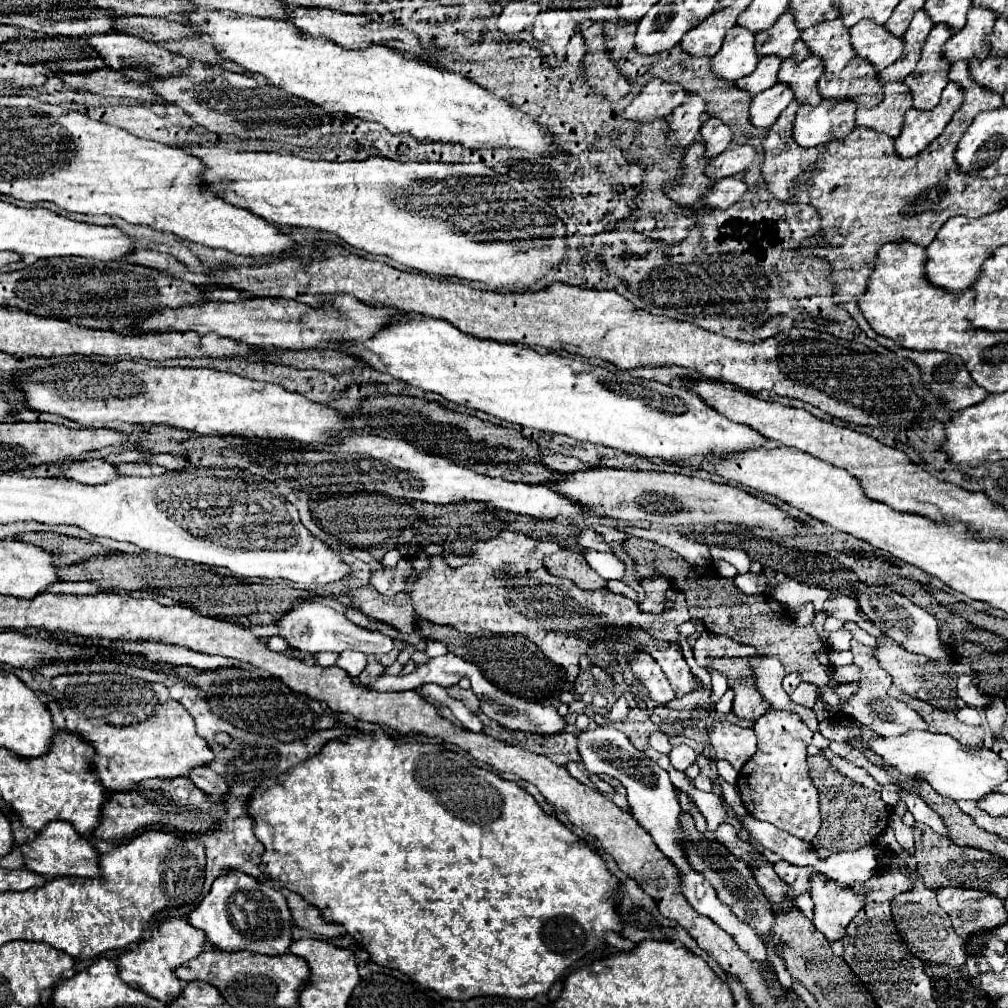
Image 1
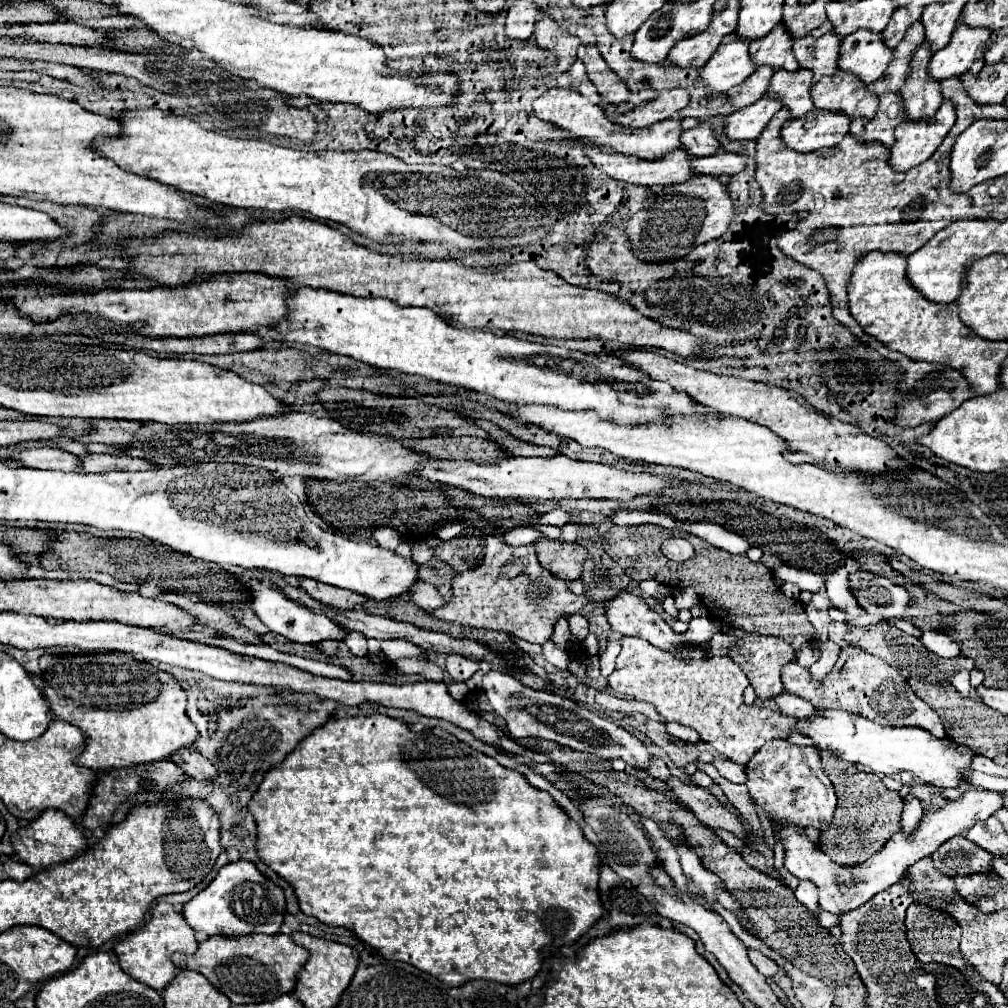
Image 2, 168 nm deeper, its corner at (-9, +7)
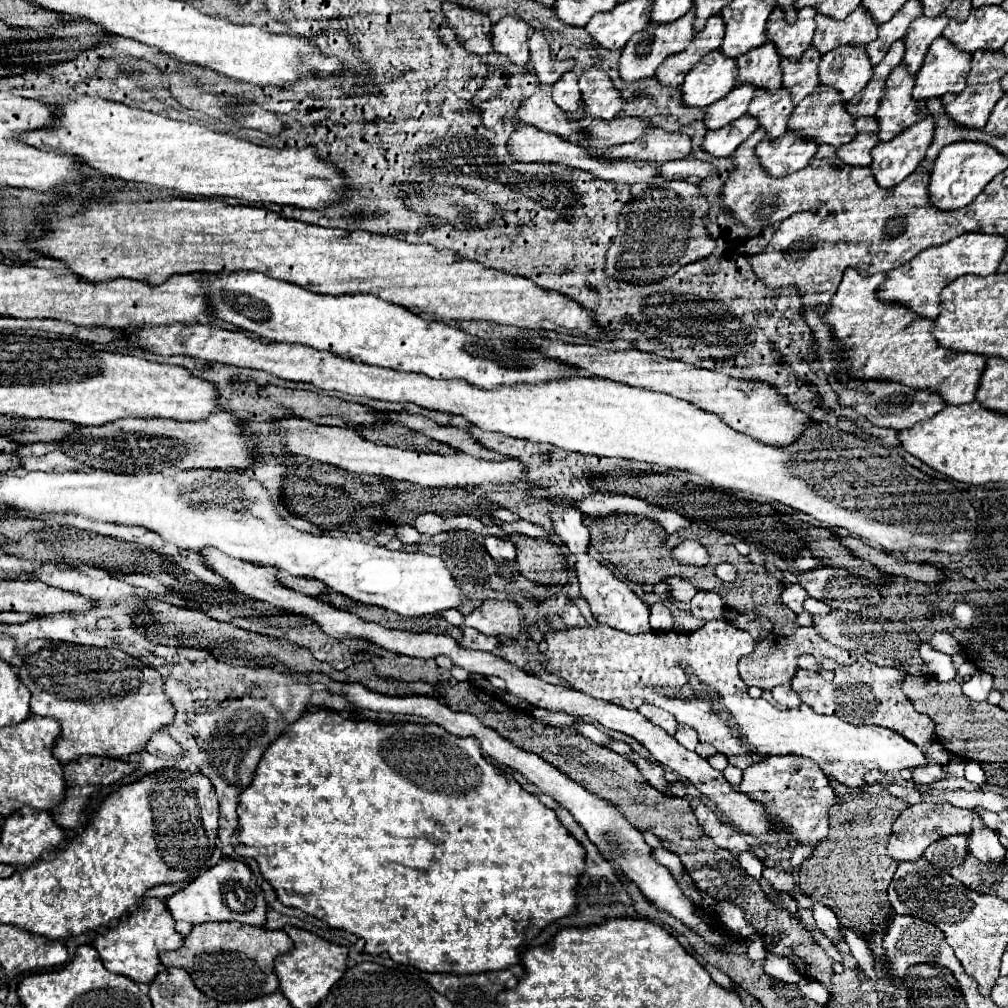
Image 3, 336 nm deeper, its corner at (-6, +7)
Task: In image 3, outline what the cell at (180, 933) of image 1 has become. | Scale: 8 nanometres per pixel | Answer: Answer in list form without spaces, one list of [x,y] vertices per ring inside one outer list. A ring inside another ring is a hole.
[[[145,898],[137,912],[129,914],[129,918],[115,928],[109,928],[107,934],[101,934],[93,940],[95,950],[99,952],[103,966],[113,972],[131,978],[137,984],[149,984],[159,968],[159,952],[161,950],[177,950],[183,944],[183,936],[175,932],[175,920],[169,916],[163,900],[159,898]]]

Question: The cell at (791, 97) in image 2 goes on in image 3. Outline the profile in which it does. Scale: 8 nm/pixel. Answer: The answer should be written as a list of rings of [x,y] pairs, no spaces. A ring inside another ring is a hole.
[[[781,88],[781,92],[775,94],[755,92],[747,114],[759,122],[759,126],[767,132],[767,138],[779,138],[785,134],[785,122],[789,120],[789,112],[793,112],[793,108],[789,90]]]

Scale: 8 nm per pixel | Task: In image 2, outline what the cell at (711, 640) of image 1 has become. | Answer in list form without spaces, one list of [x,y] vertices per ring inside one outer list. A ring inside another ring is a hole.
[[[744,634],[740,638],[736,638],[736,644],[730,646],[728,656],[738,662],[738,666],[742,668],[742,672],[748,676],[750,686],[754,688],[756,696],[766,700],[766,698],[776,698],[778,694],[782,694],[782,682],[780,682],[780,668],[786,662],[794,660],[794,650],[792,646],[788,646],[784,640],[774,638],[774,636],[764,636],[764,634]]]

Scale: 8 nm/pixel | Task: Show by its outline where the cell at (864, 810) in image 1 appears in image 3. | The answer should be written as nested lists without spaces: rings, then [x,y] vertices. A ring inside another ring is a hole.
[[[833,778],[829,780],[833,782],[841,804],[833,806],[833,812],[829,814],[829,836],[817,848],[813,848],[813,856],[803,862],[799,870],[799,884],[809,898],[831,908],[843,928],[853,930],[861,938],[869,938],[879,934],[881,928],[885,928],[893,920],[891,904],[887,900],[887,888],[897,870],[897,862],[891,856],[887,856],[887,842],[891,836],[891,826],[897,820],[897,816],[907,808],[907,802],[893,798],[881,784],[869,784],[863,790],[857,790],[845,788]]]

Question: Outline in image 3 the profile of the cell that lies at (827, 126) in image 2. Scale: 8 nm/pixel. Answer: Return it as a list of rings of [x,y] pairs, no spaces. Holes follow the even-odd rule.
[[[787,134],[777,140],[763,138],[755,148],[761,168],[773,178],[781,178],[805,168],[815,152],[817,148],[813,148],[813,144],[801,144],[797,136]]]

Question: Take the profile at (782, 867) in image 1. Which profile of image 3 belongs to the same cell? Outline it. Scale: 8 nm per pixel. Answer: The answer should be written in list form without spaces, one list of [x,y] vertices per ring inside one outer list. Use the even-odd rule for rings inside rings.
[[[815,902],[813,906],[813,918],[817,928],[831,940],[831,944],[841,952],[841,954],[849,954],[849,946],[845,944],[845,936],[841,934],[841,924],[837,920],[837,916],[833,914],[831,908],[821,906],[819,902]]]

